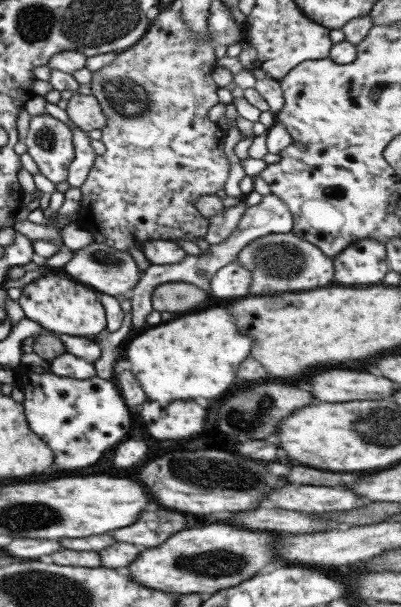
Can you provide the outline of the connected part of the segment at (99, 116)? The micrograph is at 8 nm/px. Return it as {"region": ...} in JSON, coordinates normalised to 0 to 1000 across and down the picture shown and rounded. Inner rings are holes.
{"region":[[[187,153],[170,168],[165,180],[172,194],[209,216],[249,213],[267,204],[264,191],[247,166],[234,157]]]}

